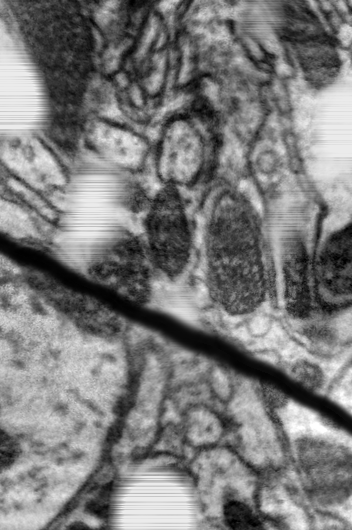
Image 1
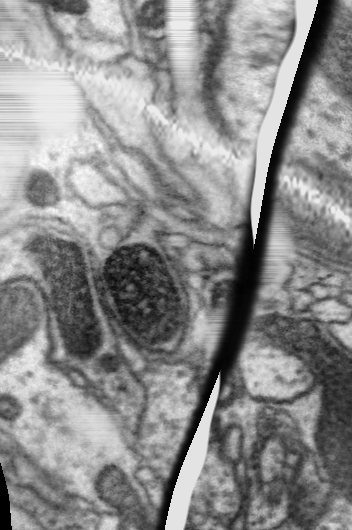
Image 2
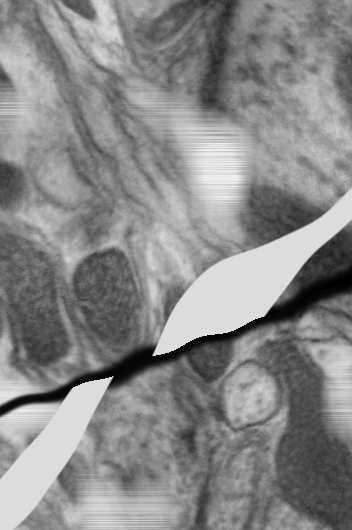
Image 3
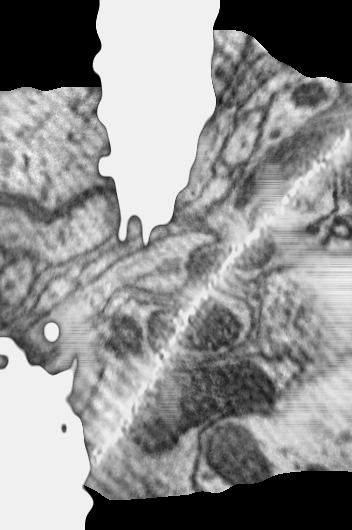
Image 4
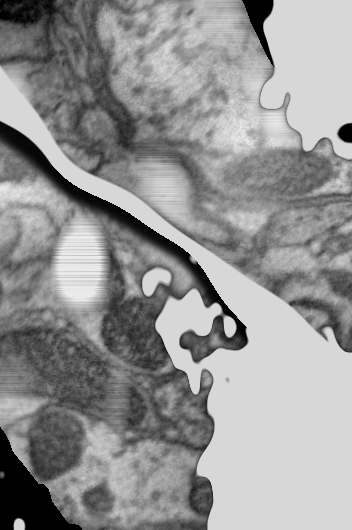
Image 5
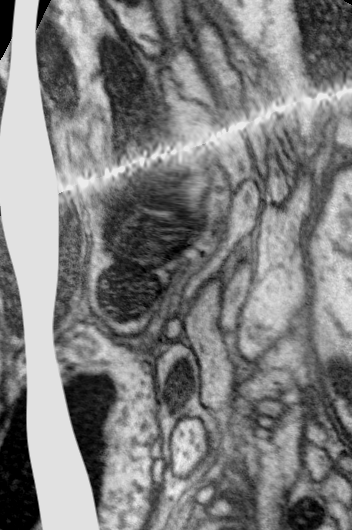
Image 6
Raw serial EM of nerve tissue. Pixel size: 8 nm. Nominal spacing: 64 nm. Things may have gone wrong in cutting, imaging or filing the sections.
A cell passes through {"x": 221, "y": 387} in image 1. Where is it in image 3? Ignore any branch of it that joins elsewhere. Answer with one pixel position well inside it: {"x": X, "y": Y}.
{"x": 137, "y": 131}

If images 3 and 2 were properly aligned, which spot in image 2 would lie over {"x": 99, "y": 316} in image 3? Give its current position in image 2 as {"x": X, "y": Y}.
{"x": 127, "y": 300}

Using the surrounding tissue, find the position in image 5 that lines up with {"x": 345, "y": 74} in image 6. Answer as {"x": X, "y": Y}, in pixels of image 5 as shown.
{"x": 52, "y": 0}

